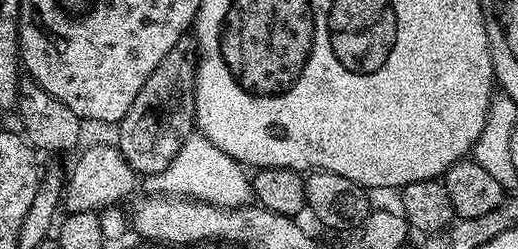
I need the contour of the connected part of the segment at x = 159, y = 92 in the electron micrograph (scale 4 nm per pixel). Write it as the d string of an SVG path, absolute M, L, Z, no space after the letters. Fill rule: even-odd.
M188 35L181 37L180 42L168 52L166 59L162 59L162 63L158 63L158 67L154 67L154 71L150 71L150 79L146 79L142 91L138 91L138 99L134 99L134 103L130 103L130 111L126 111L124 118L119 121L119 151L126 159L126 163L130 163L130 167L138 175L144 176L145 173L145 178L150 179L155 173L166 171L166 167L170 167L174 155L178 155L178 151L182 151L182 143L185 139L193 136L196 119L197 60L198 46L195 40Z

